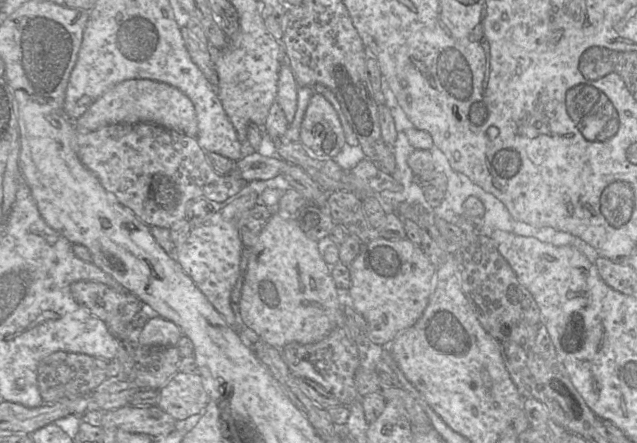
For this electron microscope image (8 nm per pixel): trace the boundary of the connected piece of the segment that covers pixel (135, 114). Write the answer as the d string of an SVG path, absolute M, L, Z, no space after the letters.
M148 79L123 81L105 92L74 121L77 131L94 131L110 124L150 123L196 139L197 118L191 100L177 88Z

